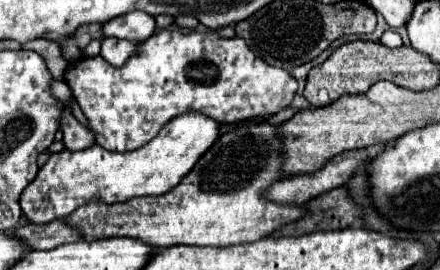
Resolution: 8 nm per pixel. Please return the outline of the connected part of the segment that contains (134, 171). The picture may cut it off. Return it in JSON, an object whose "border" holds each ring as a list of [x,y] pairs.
{"border":[[[187,111],[175,119],[171,119],[163,129],[143,147],[135,151],[123,151],[123,153],[113,153],[107,151],[99,145],[93,145],[83,151],[61,151],[53,153],[49,161],[39,169],[39,175],[35,181],[23,191],[21,195],[21,209],[33,223],[49,223],[51,219],[61,219],[71,215],[77,207],[85,205],[87,201],[105,201],[105,203],[119,203],[127,201],[131,197],[141,197],[141,195],[163,195],[171,191],[199,161],[199,157],[213,145],[213,141],[219,137],[219,123],[211,119],[209,115],[203,115],[201,111]]]}

